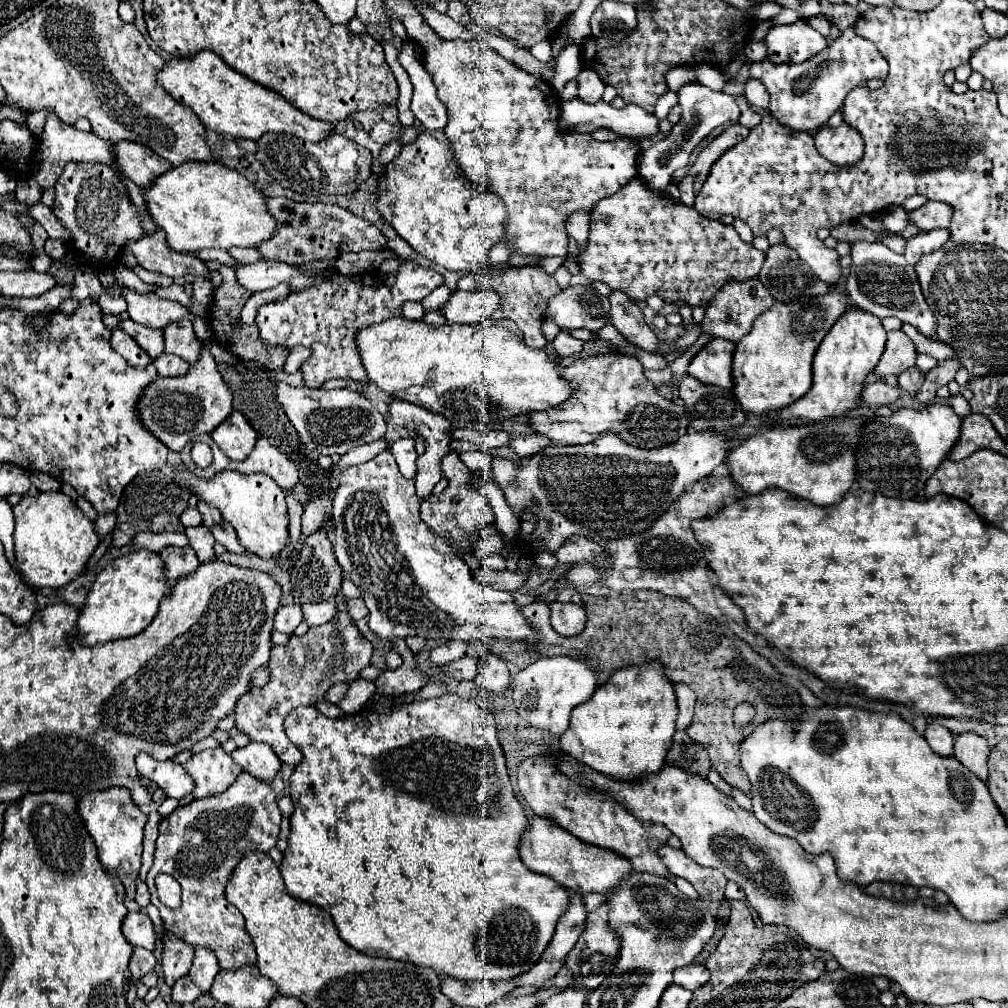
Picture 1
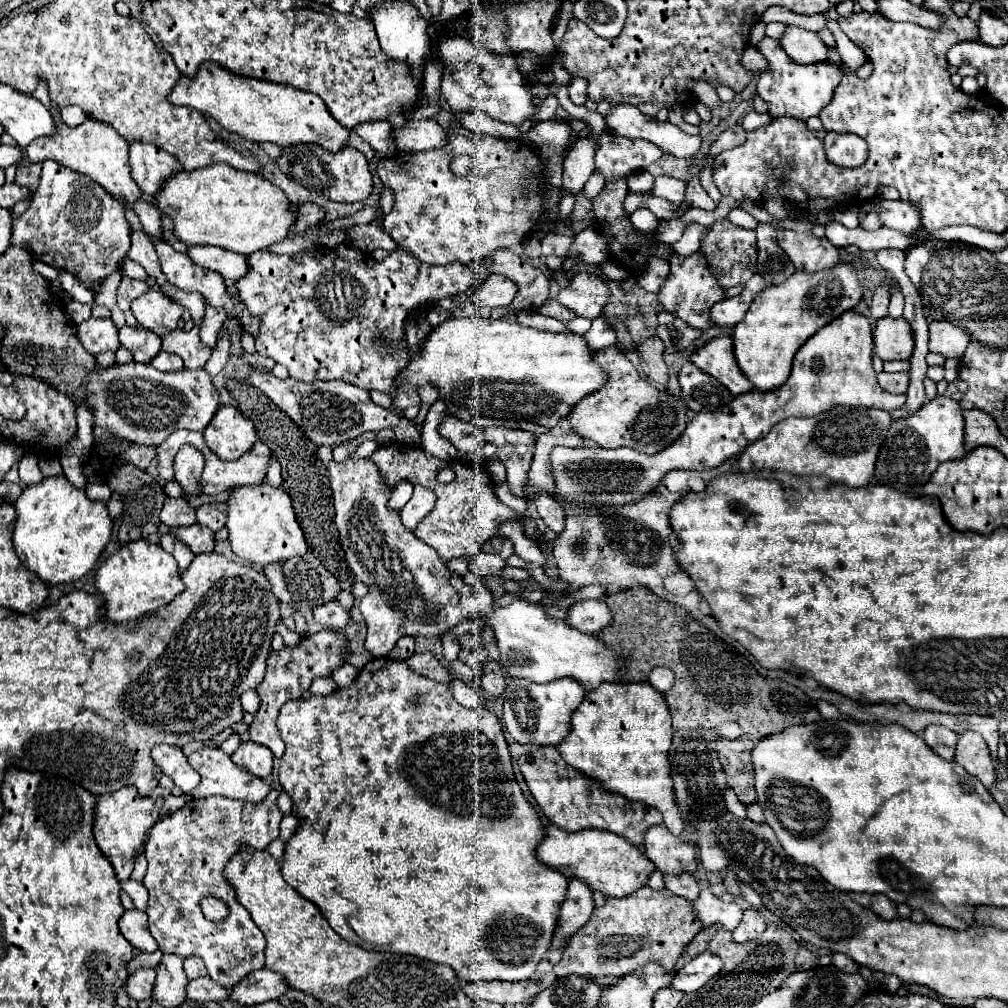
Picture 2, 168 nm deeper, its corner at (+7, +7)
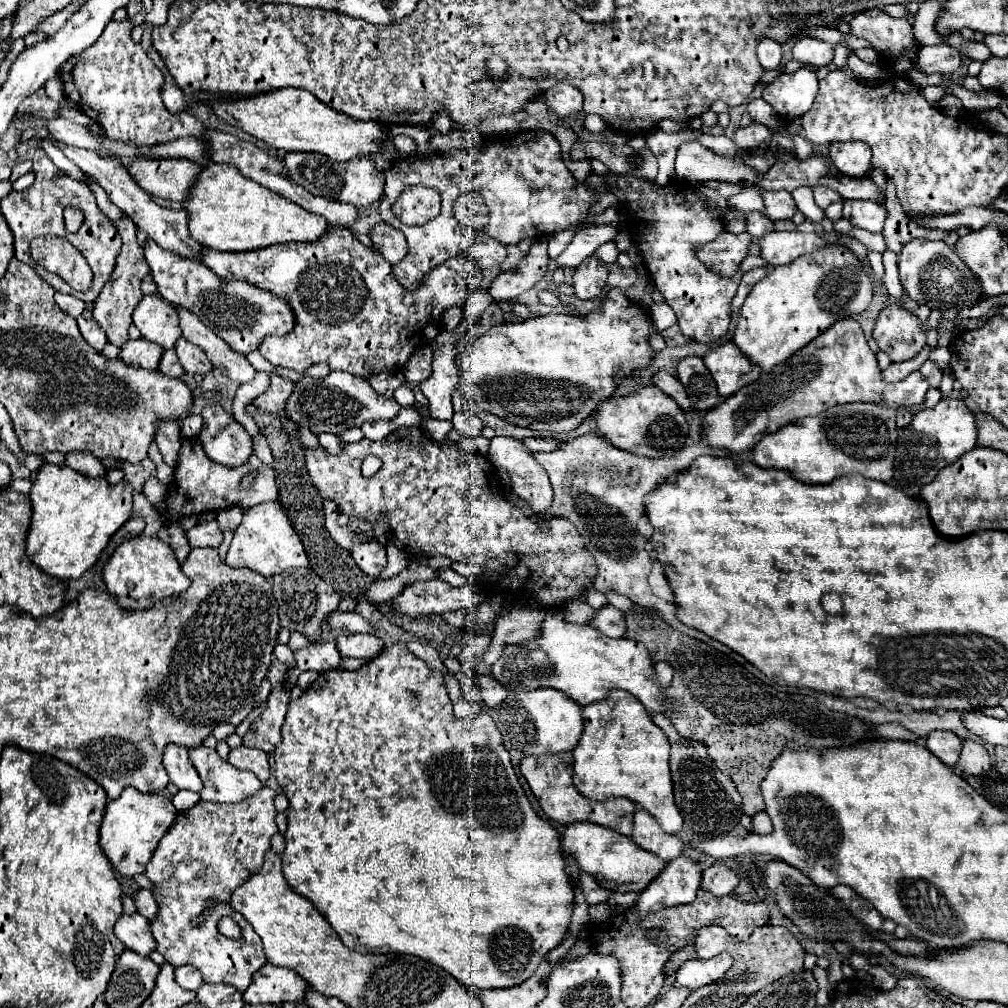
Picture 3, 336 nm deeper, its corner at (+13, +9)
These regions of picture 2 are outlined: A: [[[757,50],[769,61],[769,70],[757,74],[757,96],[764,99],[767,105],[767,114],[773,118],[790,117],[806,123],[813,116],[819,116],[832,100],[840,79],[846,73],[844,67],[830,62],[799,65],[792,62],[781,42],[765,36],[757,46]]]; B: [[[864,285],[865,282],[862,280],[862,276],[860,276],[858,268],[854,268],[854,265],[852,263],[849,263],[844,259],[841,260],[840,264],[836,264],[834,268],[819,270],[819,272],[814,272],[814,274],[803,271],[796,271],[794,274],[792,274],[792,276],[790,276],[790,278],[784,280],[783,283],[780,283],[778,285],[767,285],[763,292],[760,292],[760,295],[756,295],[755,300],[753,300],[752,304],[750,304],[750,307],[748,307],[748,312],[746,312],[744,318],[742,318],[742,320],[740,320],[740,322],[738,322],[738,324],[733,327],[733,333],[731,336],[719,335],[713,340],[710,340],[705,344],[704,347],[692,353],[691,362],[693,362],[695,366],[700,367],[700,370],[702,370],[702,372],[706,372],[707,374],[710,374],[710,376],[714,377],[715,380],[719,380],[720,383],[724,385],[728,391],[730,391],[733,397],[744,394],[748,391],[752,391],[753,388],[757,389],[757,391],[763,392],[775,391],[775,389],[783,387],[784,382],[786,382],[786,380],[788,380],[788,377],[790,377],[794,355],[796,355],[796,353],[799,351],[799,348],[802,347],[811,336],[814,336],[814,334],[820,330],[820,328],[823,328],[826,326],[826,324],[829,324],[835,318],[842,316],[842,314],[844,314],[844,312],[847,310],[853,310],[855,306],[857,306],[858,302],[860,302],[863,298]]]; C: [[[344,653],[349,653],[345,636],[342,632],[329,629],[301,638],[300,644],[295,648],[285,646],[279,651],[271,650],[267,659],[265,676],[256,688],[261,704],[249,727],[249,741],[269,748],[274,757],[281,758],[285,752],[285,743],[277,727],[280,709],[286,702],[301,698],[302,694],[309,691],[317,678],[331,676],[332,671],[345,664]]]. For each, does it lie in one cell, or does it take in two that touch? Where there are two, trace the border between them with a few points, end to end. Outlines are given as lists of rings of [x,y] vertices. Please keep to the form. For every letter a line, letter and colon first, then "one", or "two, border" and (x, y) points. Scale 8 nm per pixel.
A: one
B: two, border (731, 336), (736, 363), (745, 378), (754, 387)
C: one

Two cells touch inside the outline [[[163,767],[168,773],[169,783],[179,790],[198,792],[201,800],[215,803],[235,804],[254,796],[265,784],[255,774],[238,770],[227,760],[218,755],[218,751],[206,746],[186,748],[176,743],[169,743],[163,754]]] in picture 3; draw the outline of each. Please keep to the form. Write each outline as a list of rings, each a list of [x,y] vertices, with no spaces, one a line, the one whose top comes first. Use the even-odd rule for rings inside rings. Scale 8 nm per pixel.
[[[169,743],[163,754],[163,767],[168,773],[169,783],[175,784],[179,790],[200,792],[202,780],[194,765],[190,763],[188,749]]]
[[[206,746],[187,748],[190,763],[196,768],[203,787],[201,800],[235,804],[254,796],[265,784],[255,774],[238,770],[218,755],[218,751]]]

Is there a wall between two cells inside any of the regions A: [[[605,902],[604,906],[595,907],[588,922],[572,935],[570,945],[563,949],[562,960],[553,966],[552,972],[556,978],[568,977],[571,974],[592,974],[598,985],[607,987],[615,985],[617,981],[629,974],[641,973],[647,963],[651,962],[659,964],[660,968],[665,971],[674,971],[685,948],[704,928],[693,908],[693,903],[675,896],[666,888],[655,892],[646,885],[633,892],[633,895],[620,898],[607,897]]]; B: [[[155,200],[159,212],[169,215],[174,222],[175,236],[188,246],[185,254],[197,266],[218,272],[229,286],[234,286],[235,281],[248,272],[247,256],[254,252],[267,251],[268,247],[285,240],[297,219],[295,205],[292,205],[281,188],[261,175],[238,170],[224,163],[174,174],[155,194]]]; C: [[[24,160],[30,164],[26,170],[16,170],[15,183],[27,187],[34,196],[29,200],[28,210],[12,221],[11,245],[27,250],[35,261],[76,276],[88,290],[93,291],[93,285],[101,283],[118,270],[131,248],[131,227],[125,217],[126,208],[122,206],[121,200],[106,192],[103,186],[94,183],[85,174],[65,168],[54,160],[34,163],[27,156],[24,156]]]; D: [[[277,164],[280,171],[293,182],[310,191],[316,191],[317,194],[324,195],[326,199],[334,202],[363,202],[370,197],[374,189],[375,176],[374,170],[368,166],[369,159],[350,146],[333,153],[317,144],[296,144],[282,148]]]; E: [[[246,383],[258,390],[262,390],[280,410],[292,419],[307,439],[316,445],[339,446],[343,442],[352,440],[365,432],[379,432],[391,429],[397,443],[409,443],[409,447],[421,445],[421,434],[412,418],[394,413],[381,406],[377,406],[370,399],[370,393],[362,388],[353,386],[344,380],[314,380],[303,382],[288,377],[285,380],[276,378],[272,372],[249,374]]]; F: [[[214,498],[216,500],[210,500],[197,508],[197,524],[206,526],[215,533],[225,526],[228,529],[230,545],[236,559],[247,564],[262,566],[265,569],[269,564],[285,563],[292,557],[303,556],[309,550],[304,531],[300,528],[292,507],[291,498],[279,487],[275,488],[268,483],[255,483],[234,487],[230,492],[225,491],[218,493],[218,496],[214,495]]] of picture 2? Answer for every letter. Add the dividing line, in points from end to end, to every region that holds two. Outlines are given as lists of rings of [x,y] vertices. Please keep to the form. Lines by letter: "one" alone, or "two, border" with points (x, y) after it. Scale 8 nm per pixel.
A: one
B: two, border (188, 246), (197, 244), (215, 245), (225, 250), (236, 251), (246, 257)
C: two, border (43, 163), (39, 173), (39, 181), (34, 192)
D: one
E: one
F: two, border (230, 492), (226, 501), (225, 525)

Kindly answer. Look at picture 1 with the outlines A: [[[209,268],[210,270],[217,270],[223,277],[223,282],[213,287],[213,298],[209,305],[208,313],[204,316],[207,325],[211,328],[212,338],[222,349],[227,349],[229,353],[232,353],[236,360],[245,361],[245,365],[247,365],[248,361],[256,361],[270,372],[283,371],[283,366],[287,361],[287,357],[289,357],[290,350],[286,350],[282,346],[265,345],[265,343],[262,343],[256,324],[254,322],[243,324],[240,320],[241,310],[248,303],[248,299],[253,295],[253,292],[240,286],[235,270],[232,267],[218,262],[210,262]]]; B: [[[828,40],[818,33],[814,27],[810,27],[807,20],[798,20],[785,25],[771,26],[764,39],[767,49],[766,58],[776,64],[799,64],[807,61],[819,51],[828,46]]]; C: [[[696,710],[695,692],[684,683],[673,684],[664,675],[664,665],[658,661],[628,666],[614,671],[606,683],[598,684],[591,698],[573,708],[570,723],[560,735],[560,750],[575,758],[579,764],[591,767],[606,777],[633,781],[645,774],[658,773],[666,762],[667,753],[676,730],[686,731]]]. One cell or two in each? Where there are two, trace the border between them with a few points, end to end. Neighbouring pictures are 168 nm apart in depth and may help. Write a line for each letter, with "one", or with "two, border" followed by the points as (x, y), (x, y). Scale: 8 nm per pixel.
A: one
B: one
C: two, border (675, 684), (674, 693), (677, 705), (676, 729)

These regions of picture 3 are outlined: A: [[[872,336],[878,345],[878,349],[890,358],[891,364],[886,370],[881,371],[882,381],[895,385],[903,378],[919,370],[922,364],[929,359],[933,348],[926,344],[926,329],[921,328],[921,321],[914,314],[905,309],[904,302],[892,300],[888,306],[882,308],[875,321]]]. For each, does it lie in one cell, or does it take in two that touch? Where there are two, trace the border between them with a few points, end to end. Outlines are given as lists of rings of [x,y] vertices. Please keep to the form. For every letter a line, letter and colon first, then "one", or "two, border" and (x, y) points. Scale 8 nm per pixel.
A: two, border (926, 344), (912, 357), (903, 361), (891, 362)

